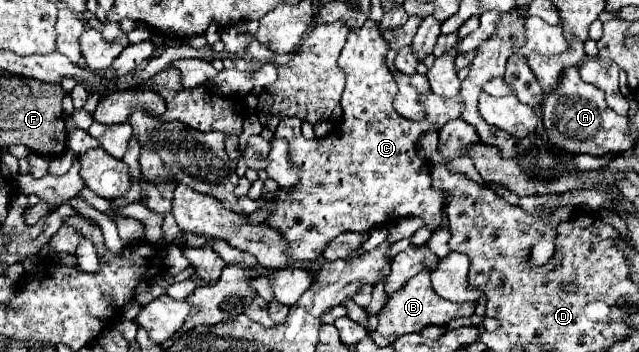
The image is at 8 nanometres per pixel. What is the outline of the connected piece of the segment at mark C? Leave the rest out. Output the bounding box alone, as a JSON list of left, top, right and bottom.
[258,19,464,263]

